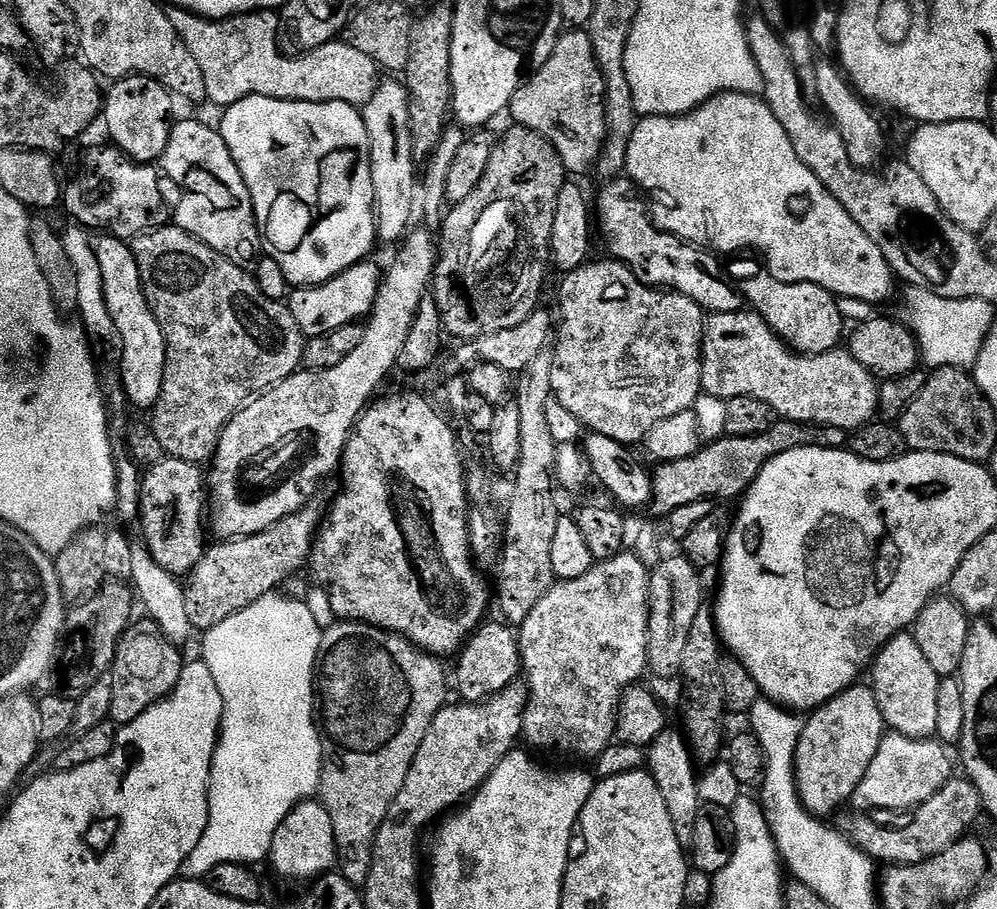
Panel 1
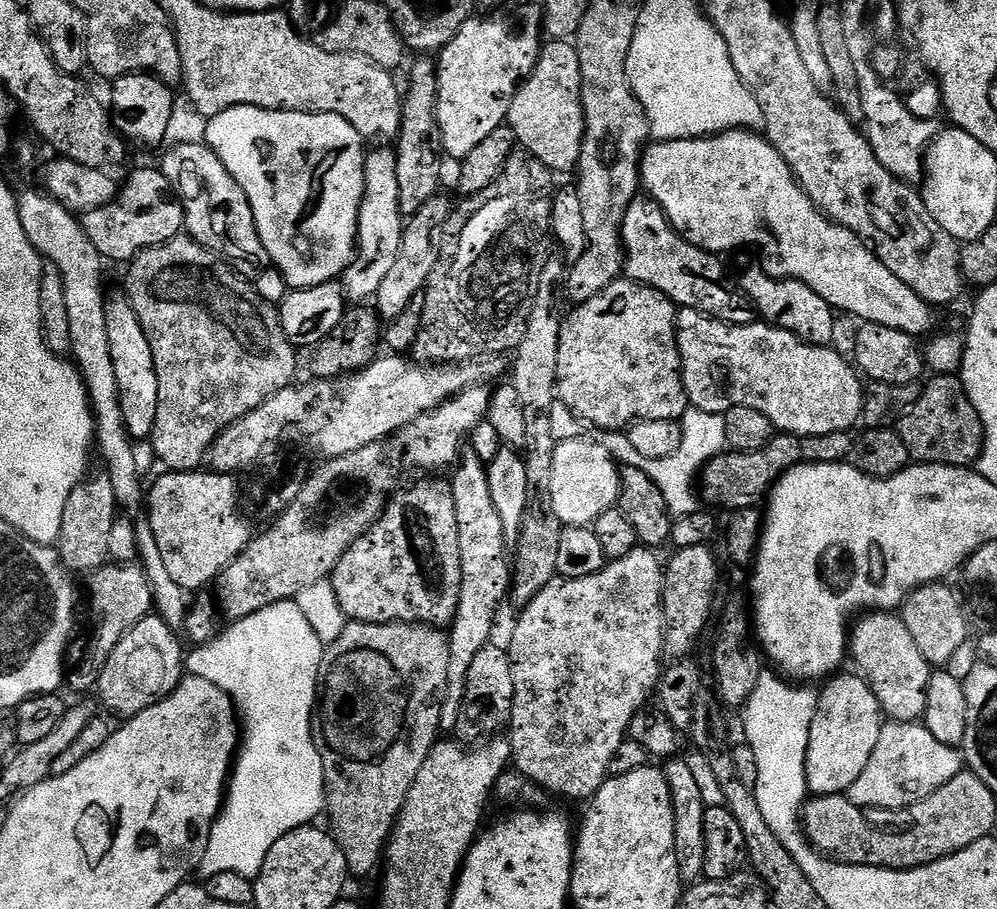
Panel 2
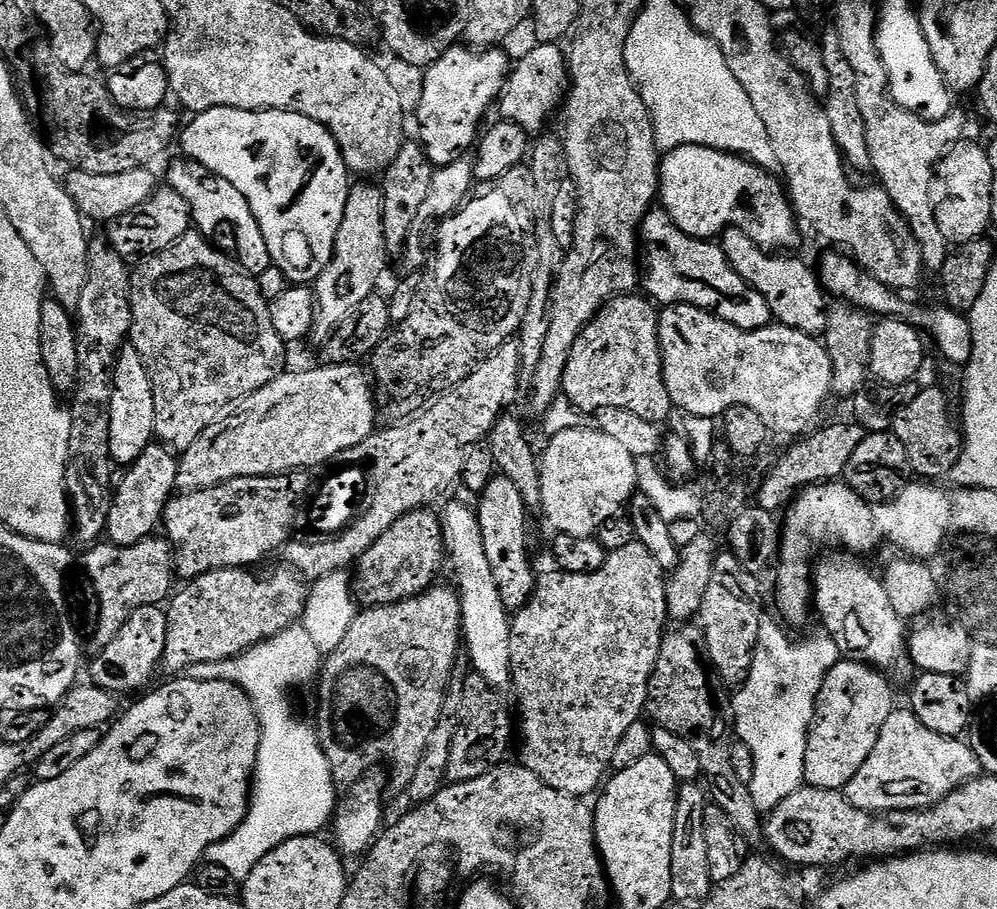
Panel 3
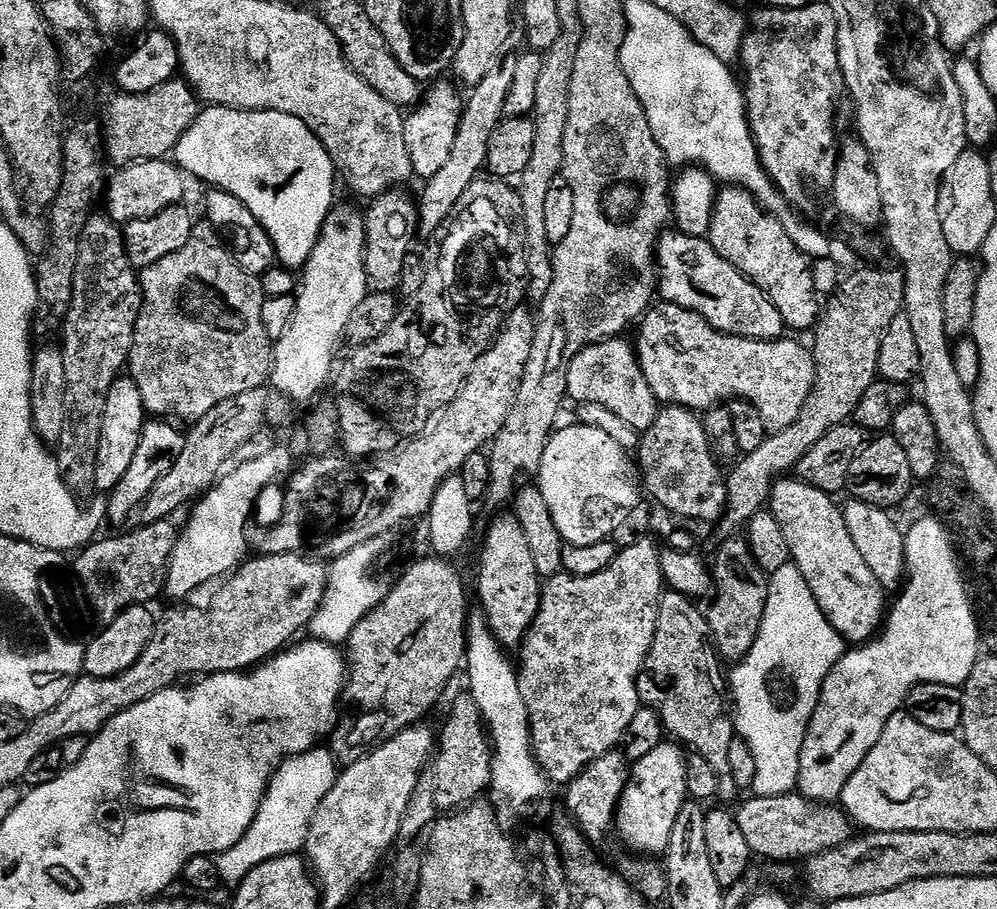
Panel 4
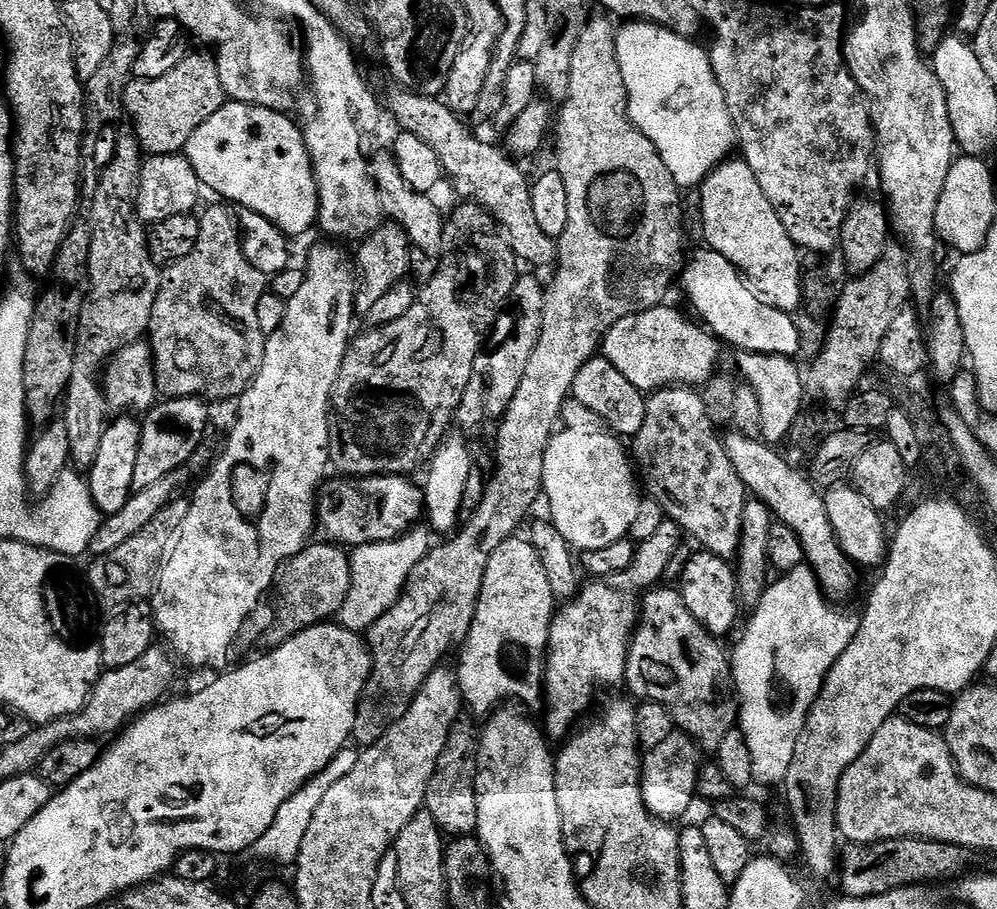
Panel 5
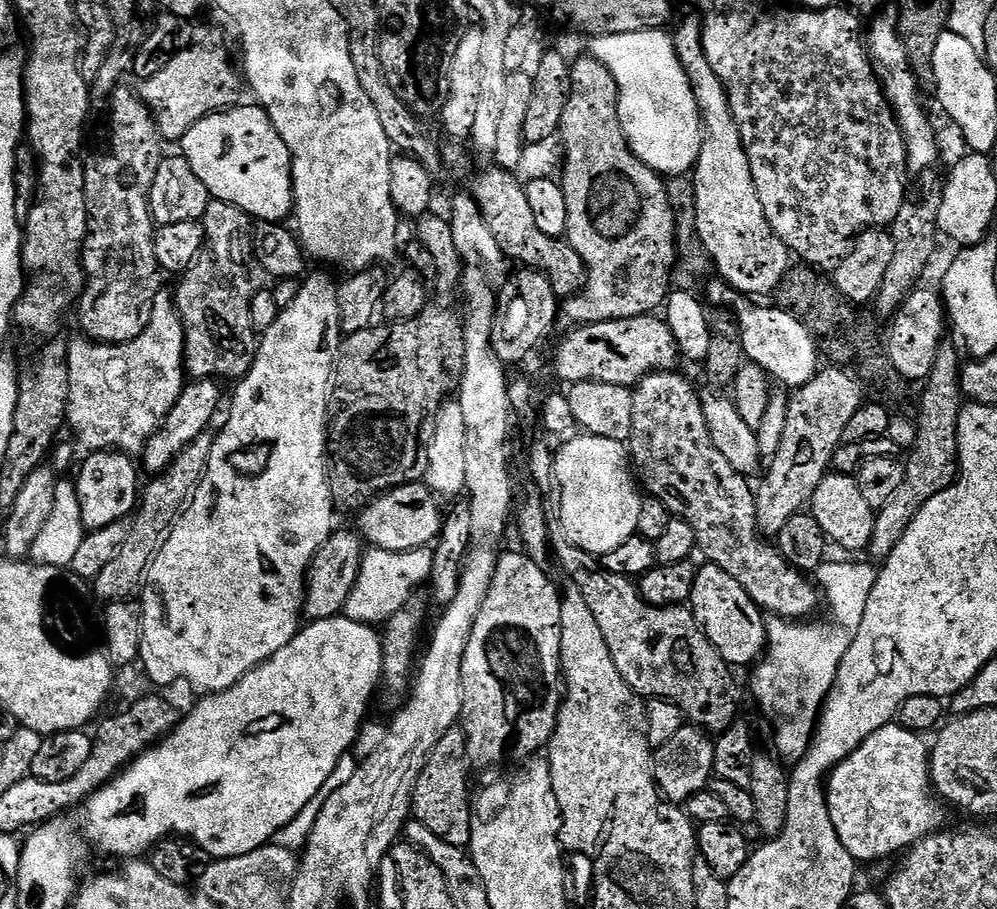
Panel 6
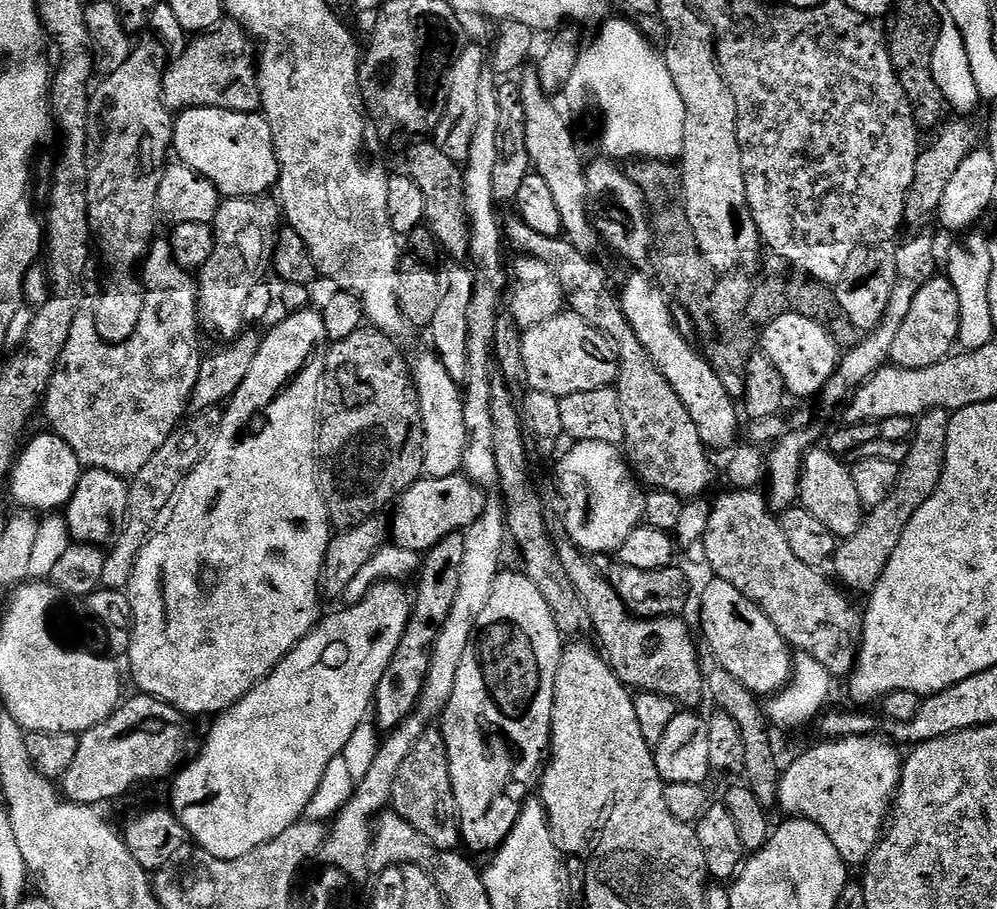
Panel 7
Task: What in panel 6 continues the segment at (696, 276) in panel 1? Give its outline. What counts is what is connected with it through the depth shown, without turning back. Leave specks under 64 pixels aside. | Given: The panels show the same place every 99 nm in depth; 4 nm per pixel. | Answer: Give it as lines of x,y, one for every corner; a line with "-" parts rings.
716,278
709,286
706,300
709,305
732,304
733,310
736,311
734,320
740,327
745,357
751,363
762,366
762,370
766,370
773,381
779,385
789,384
789,389
795,390
816,376
822,364
819,354
816,353
818,340
797,316
791,316
779,306
763,308
760,305
763,303
742,298
741,293
735,288
729,288
720,278

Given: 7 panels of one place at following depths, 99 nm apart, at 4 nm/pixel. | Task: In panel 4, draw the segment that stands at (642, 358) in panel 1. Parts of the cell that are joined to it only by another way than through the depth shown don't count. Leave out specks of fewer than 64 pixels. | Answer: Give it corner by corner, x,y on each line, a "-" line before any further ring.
624,338
603,340
576,355
568,371
568,395
573,401
576,399
577,405
598,402
598,406
606,406
606,410
618,414
618,418
641,434
654,426
654,418
662,407
642,372
635,347

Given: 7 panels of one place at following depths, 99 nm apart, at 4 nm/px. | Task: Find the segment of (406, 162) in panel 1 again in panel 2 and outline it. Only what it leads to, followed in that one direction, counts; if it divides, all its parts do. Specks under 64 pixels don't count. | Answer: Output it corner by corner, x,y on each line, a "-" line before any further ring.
376,146
364,158
364,197
358,214
358,230
356,231
356,250
352,263
348,265
342,277
347,299
352,302
364,302
375,297
378,286
382,286
382,278
394,266
394,258
398,258
398,246
402,242
402,234
406,217
400,210
398,202
398,166
396,153
391,147

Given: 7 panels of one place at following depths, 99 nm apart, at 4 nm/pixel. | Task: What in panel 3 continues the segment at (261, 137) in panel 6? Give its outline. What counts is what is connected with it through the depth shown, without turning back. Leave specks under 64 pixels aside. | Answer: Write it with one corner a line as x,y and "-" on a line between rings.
215,108
214,110
206,110
205,112
199,113
195,118
192,118
192,121
188,124
188,129
186,128
187,124
182,132
182,140
184,136
183,155
189,160
198,161
202,166
206,166
210,171
218,174
222,178
226,178
226,182
230,182
230,186
234,186
234,190
238,190
238,194
242,194
242,198
246,198
246,202
250,202
250,210
256,216
258,226
266,238
266,246
272,255
273,265
280,268
282,274
286,274
286,278
293,285
308,286
315,282
326,270
326,266
330,261
332,261
332,255
336,249
338,232
342,226
344,215
346,214
346,204
350,191
348,160
344,155
344,149
341,148
340,143
336,141
333,132
326,126
322,126
318,122
306,118
297,112
251,112
250,110
238,110
237,108

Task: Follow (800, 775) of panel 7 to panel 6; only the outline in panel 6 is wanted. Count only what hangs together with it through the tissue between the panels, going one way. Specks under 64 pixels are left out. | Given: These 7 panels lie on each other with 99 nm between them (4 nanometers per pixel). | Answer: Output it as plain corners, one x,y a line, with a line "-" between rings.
893,722
870,734
854,754
832,769
826,781
830,822
857,862
903,853
922,837
945,827
946,804
932,787
930,748
923,739

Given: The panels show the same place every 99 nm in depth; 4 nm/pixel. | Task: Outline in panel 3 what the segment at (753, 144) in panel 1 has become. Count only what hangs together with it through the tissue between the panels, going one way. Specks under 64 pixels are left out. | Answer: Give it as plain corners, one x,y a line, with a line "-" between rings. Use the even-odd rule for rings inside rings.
682,146
660,161
658,200
678,227
696,240
711,241
730,228
740,228
759,248
792,250
798,217
785,185
772,175
769,169
734,152
-
828,250
824,257
820,260
820,268
818,264
818,275
820,283
829,297
839,298
841,301
847,302
853,308
863,308
869,314
875,314
880,318
899,318
906,320
920,329
921,333
927,334
936,343
936,348
949,360
952,364
960,364
966,366
972,357
974,350
974,338
972,331
968,325
967,315
954,311
947,306
939,306
940,308
919,308
916,304
907,304
903,300
899,291
888,288
874,278
867,268
860,267
851,255
845,254
840,250

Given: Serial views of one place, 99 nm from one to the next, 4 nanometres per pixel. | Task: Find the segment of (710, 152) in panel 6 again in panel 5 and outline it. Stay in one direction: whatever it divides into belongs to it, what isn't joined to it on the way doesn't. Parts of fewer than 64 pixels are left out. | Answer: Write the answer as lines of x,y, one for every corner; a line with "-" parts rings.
729,158
707,176
698,189
700,220
704,223
707,247
722,254
755,288
760,299
789,314
801,311
806,269
800,265
801,249
786,234
782,218
770,206
770,198
758,186
754,170
743,158

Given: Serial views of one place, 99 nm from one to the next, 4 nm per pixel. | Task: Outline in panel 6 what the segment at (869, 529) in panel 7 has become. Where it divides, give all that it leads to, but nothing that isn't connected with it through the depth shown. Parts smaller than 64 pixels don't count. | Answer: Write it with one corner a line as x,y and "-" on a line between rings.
945,342
940,345
938,358
934,358
934,370
930,370
926,381
928,389
920,396
920,416
915,417
916,445
907,453
902,486
898,486
890,502
876,514
874,534
866,549
873,561
882,562
892,553
894,546
902,542
902,534
906,534
910,522
914,522
918,510
922,510
934,494
950,487
958,475
958,418
966,400
960,390
962,359
961,349
957,348
951,342

